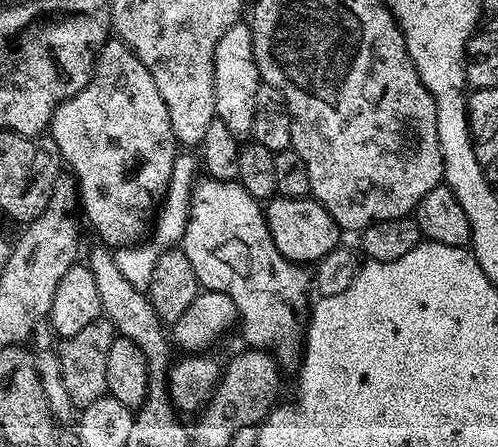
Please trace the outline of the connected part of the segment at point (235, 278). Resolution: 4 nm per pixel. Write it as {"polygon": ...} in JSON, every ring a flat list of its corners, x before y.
{"polygon":[[204,178,192,189,188,215,182,251,190,258,201,289,225,292,234,302,245,345,261,350,276,348,277,357,287,354,284,344,299,345,306,328,304,315,310,308,310,272,278,254,261,201,246,194,236,180]]}

